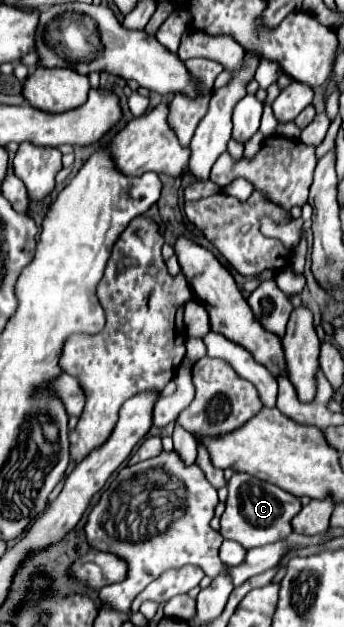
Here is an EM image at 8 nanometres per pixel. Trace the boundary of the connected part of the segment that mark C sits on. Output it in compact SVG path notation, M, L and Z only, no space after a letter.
M233 474L227 482L229 496L225 502L225 512L221 516L221 536L239 542L243 548L251 550L257 546L273 544L285 540L291 532L291 520L301 512L301 500L269 482L255 480L247 474Z

